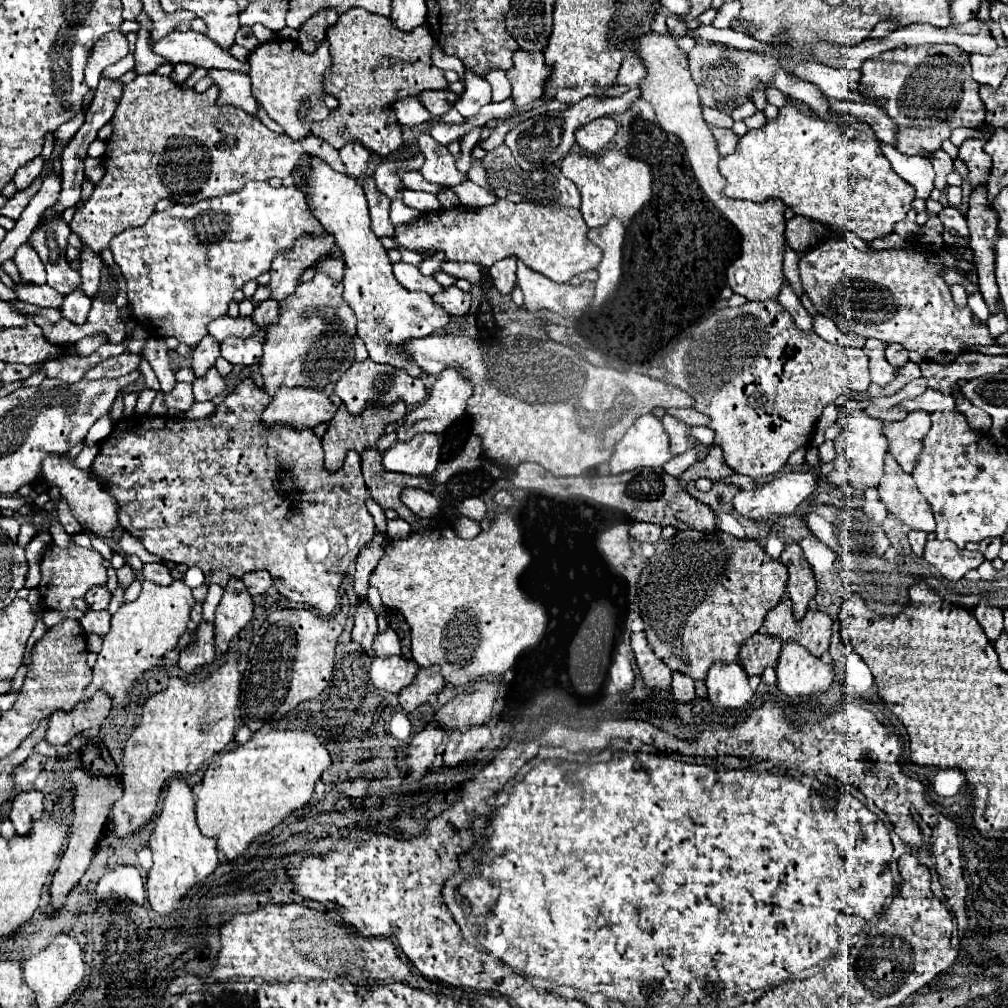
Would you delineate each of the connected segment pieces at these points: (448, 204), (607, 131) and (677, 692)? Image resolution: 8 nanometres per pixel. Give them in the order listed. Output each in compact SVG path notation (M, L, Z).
M448 188L448 190L442 190L442 192L438 194L438 200L440 200L442 208L454 208L454 206L460 204L460 200L456 198L456 194L454 194L450 188Z
M598 118L578 128L576 144L582 152L596 156L608 148L608 144L614 140L614 134L616 134L616 122L612 118Z
M676 672L672 678L672 696L674 696L674 702L682 702L682 704L692 702L694 700L694 680Z

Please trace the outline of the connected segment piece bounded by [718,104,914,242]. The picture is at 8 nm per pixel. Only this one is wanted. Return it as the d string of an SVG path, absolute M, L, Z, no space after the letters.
M792 104L780 108L776 120L768 120L768 124L760 130L750 130L740 142L734 154L720 158L718 168L720 174L726 178L724 194L728 198L752 200L752 202L766 202L770 198L778 198L794 210L794 214L816 220L824 226L830 226L838 232L852 232L864 242L872 242L876 238L884 238L892 234L894 224L906 218L908 210L912 208L914 188L904 182L892 170L886 158L880 158L880 144L872 130L866 124L852 124L846 126L856 140L850 140L842 134L842 126L836 122L822 122L816 112L804 116Z

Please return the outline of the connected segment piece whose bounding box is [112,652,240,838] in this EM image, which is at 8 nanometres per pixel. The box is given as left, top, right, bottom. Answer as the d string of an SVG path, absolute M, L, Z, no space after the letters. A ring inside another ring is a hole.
M228 652L226 658L228 662L200 684L170 678L168 690L148 698L142 706L142 720L124 748L124 796L112 808L114 832L118 838L126 838L152 822L158 796L168 780L196 774L232 742L236 724L234 710L240 696L240 672L236 668L236 654Z

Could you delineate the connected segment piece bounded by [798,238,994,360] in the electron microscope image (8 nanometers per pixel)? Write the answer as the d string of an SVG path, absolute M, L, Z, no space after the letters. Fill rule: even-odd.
M832 238L818 248L810 250L808 254L800 256L800 276L802 286L816 306L816 310L834 320L834 324L842 332L856 332L864 338L878 338L886 344L898 342L906 350L918 352L924 360L932 360L936 354L948 352L948 354L962 354L966 346L990 346L994 344L994 338L988 334L986 324L976 324L970 316L970 310L956 310L956 304L952 300L948 284L938 276L938 268L942 264L930 264L928 254L920 244L914 244L912 248L900 248L900 250L880 250L880 252L862 252L856 250L852 244L848 244L842 238Z

